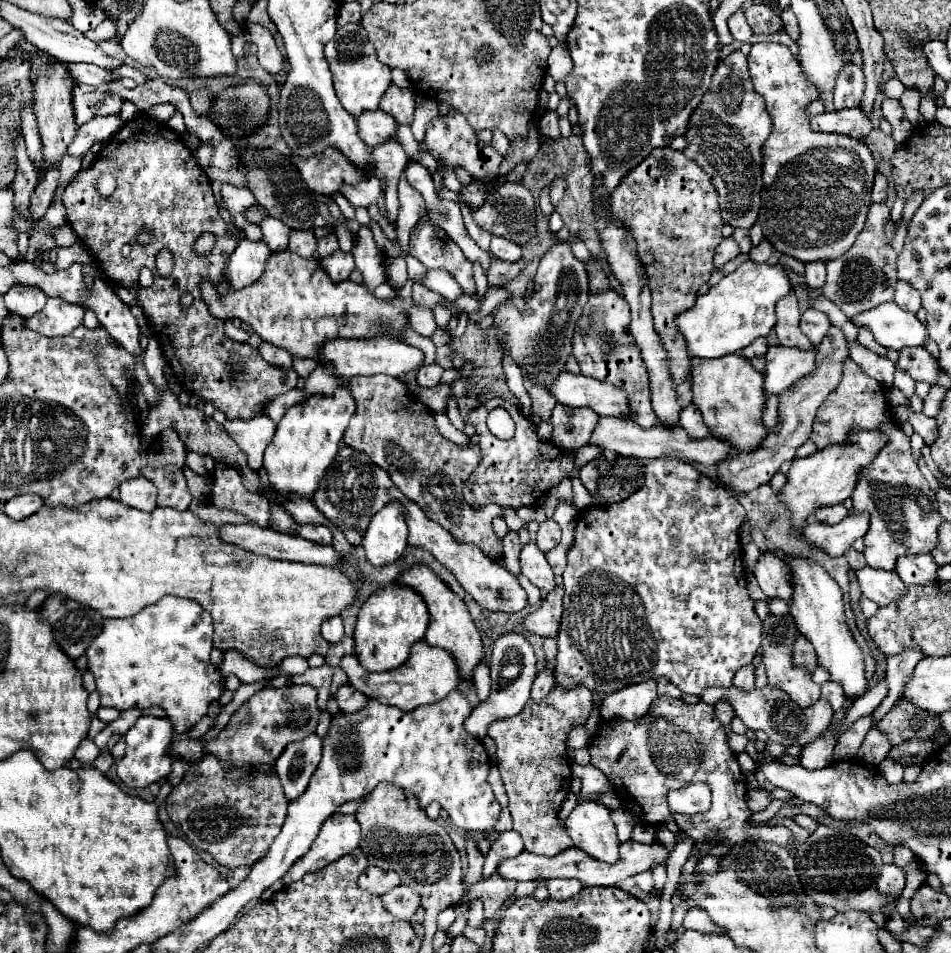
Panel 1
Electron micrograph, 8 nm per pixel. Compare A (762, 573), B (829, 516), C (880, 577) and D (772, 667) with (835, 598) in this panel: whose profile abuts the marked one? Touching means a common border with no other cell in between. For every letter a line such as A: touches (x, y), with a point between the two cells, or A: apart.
A: touches (790, 578)
B: apart
C: apart
D: touches (795, 623)

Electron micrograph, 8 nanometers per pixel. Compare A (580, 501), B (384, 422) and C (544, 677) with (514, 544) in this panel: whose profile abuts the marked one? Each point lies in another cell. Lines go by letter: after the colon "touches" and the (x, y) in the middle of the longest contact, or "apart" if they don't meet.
A: apart
B: touches (502, 550)
C: apart

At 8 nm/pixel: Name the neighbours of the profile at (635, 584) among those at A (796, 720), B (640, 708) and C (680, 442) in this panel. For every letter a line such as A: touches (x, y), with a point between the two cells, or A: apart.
A: touches (715, 687)
B: touches (629, 686)
C: touches (670, 456)

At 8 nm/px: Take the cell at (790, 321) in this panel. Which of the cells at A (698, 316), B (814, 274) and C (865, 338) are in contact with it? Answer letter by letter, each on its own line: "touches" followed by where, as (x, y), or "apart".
A: touches (775, 308)
B: apart
C: apart

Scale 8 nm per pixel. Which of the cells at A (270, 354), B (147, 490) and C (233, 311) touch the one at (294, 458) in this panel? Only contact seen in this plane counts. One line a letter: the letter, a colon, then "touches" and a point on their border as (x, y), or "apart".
A: apart
B: apart
C: apart

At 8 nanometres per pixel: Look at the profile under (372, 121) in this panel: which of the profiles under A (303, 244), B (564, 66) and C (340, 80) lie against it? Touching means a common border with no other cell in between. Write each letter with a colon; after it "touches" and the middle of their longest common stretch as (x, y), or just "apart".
A: apart
B: apart
C: touches (367, 111)

